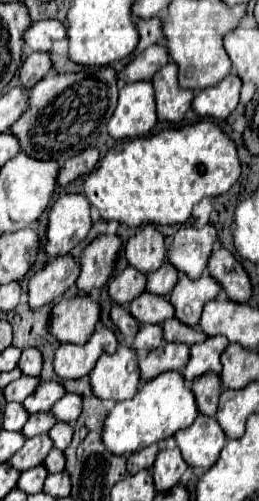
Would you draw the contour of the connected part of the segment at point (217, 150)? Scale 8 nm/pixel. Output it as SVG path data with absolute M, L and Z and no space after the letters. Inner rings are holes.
M198 120L186 126L172 126L164 128L154 136L140 136L116 142L108 150L108 154L100 160L98 168L90 172L84 180L84 196L90 200L92 206L100 210L104 220L118 220L126 222L128 226L146 226L146 224L184 224L194 204L198 204L204 196L218 196L228 192L240 178L240 158L236 142L224 134L224 130L210 122Z

